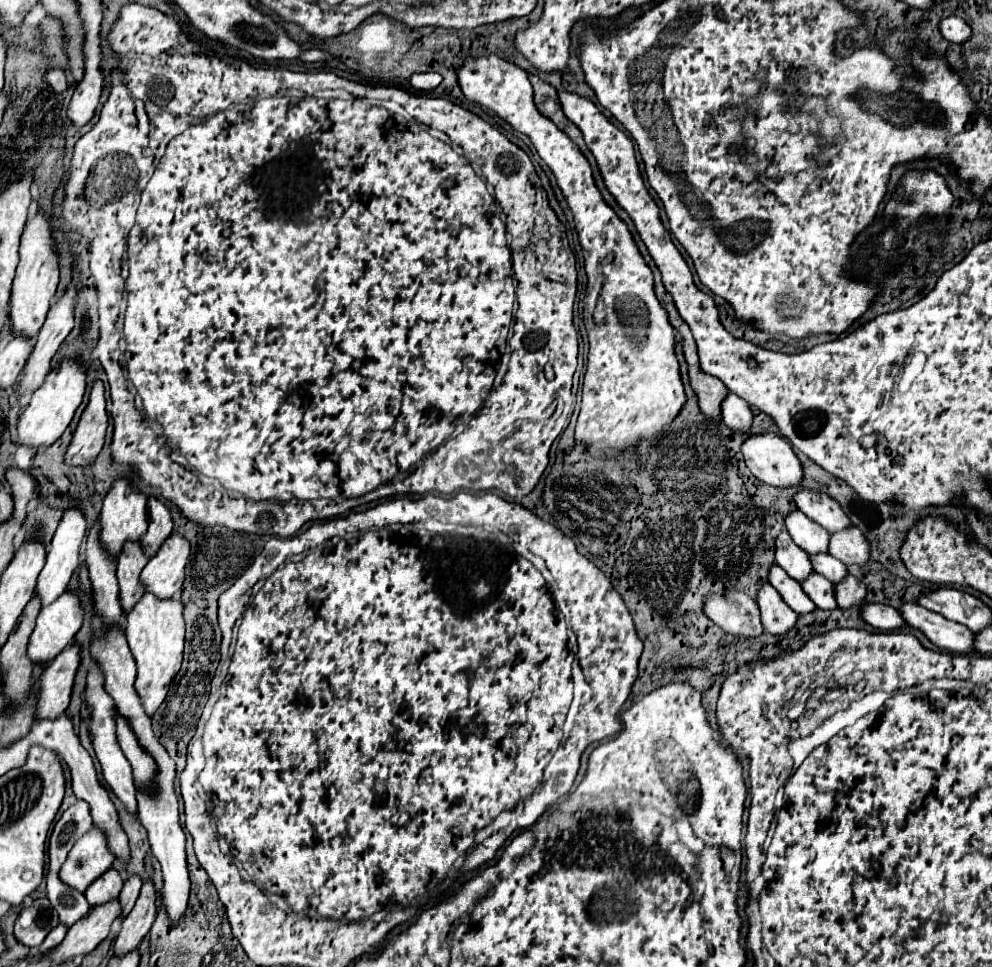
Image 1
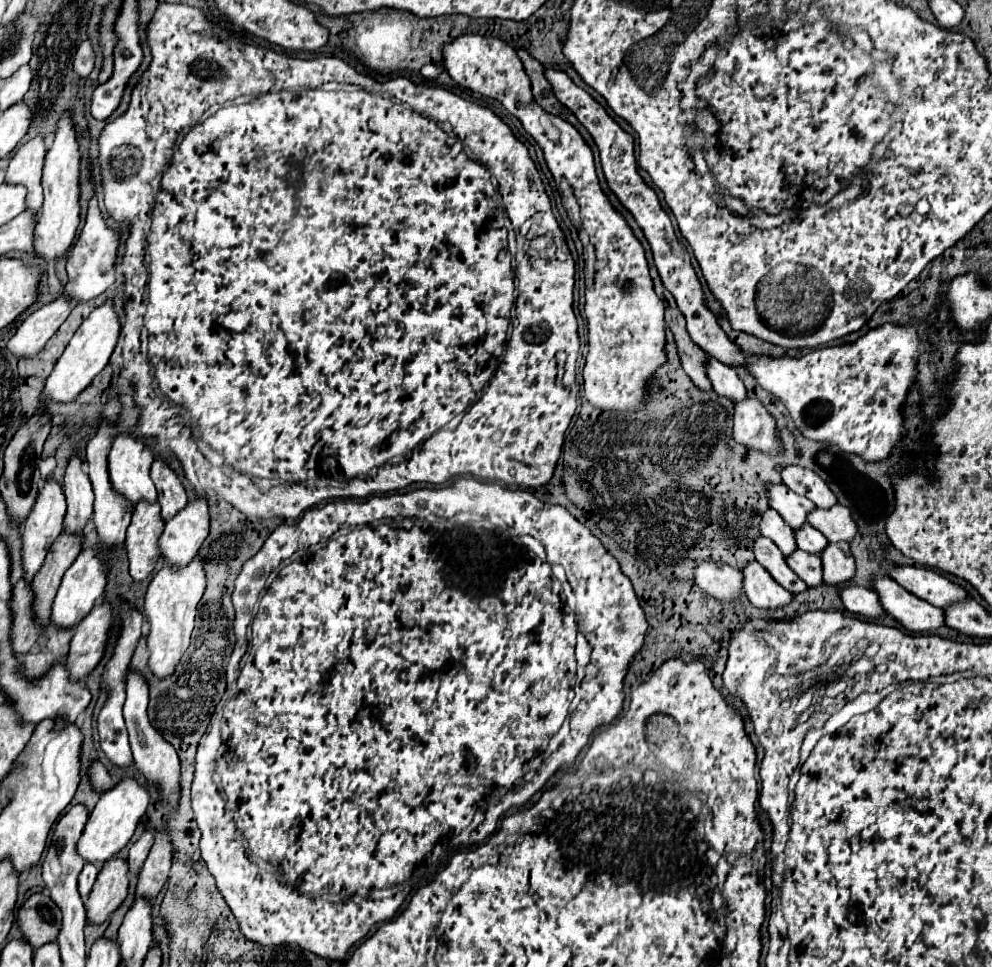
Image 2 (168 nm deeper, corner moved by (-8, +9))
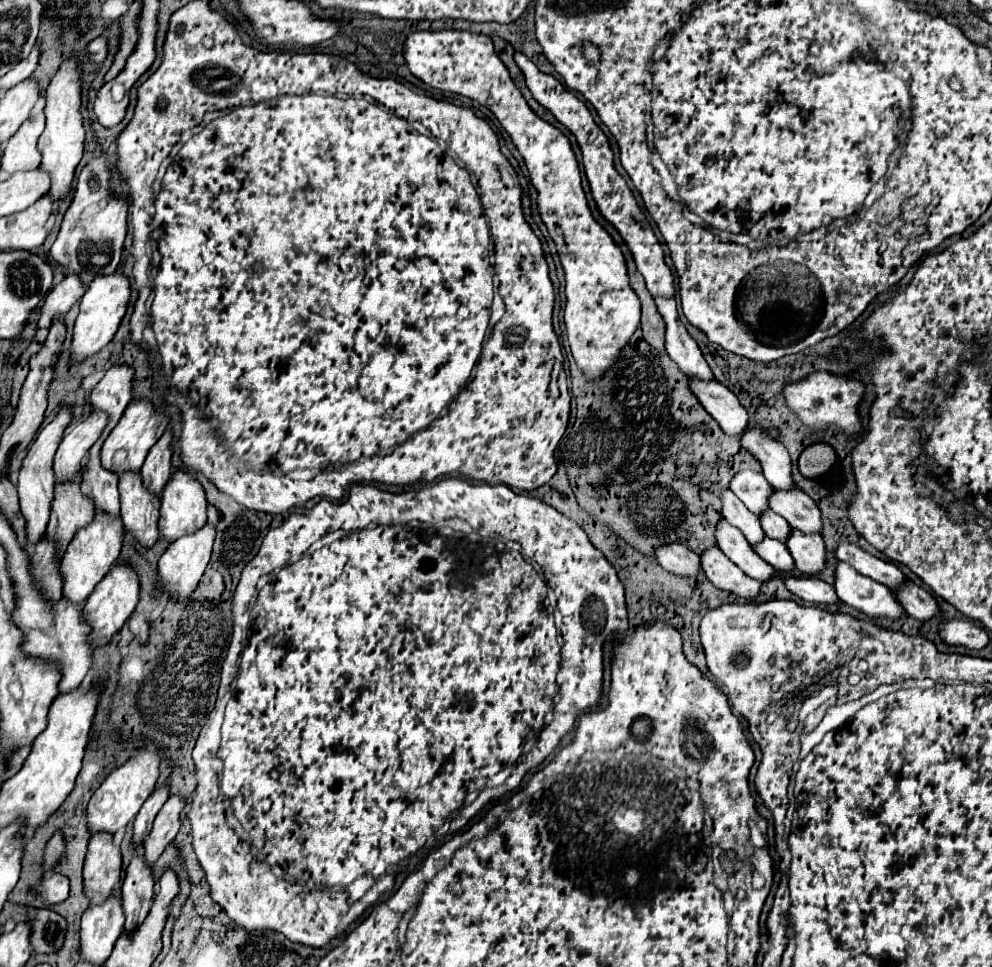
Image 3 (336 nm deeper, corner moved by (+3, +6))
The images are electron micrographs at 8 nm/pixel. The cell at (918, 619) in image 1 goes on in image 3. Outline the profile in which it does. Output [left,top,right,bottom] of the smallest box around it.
[833,562,905,620]

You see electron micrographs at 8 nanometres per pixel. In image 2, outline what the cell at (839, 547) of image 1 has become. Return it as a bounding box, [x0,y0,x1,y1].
[808,505,858,541]

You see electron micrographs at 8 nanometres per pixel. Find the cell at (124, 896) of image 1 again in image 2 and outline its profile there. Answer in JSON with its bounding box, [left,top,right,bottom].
[128,833,154,875]

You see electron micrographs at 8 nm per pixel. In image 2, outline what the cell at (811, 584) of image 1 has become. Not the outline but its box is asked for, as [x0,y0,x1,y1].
[786,551,824,587]

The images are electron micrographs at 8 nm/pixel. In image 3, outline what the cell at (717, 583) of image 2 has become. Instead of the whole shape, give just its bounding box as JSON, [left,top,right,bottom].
[653,544,701,576]

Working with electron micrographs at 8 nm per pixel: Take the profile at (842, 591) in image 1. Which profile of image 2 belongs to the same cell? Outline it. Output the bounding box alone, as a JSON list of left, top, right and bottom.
[820,543,856,585]

